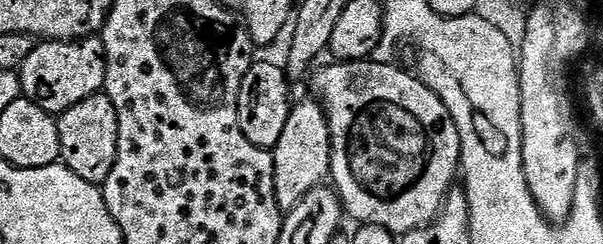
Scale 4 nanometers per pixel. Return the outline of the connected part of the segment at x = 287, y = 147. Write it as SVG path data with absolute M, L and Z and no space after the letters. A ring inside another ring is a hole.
M297 100L293 104L290 119L286 119L286 127L282 131L282 139L278 139L271 155L274 159L274 191L281 211L298 207L307 193L329 180L332 172L332 140L328 114L320 101Z

